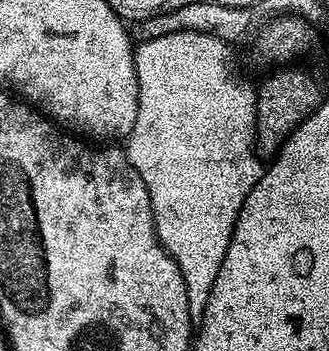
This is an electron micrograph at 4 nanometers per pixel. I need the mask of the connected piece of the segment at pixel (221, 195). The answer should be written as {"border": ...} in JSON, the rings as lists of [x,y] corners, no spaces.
{"border":[[[180,31],[167,33],[163,37],[146,38],[145,43],[136,44],[133,60],[135,73],[139,81],[139,113],[135,117],[135,125],[127,136],[127,154],[129,164],[143,177],[143,185],[147,185],[147,193],[151,197],[153,220],[159,241],[165,251],[179,265],[179,273],[183,273],[183,281],[187,285],[187,305],[189,315],[195,321],[200,320],[205,311],[207,301],[211,297],[211,289],[215,285],[215,277],[219,277],[219,265],[223,265],[223,257],[227,257],[227,245],[231,245],[231,233],[235,229],[235,221],[239,217],[239,209],[243,209],[243,201],[247,201],[247,193],[258,183],[263,174],[263,163],[259,158],[255,144],[257,141],[257,93],[254,84],[248,83],[243,76],[237,75],[233,63],[229,60],[230,44],[219,37],[211,37],[198,31]]]}

